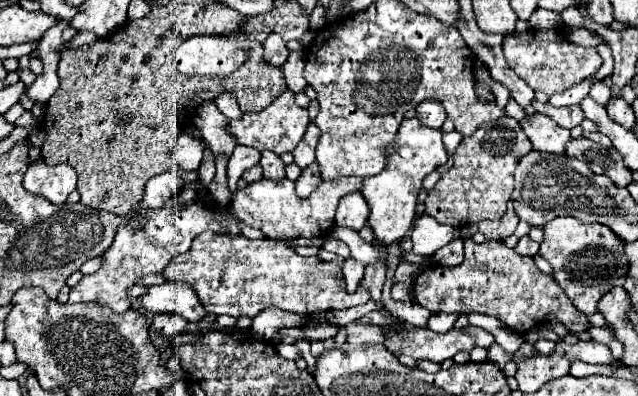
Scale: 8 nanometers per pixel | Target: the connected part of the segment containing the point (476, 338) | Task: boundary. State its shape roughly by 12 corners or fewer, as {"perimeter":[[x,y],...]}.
{"perimeter":[[385,308],[385,346],[397,358],[443,362],[461,350],[489,348],[493,336],[477,326],[445,334],[403,322]]}

